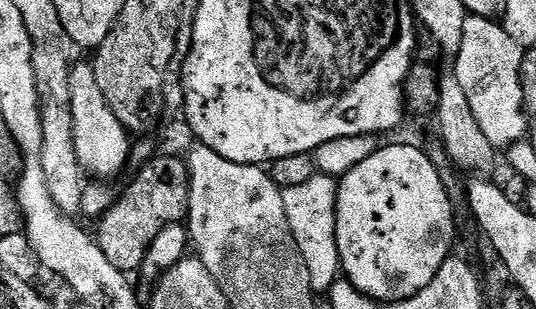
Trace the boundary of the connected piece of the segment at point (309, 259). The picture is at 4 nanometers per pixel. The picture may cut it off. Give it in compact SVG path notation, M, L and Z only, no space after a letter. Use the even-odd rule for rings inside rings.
M316 173L309 181L296 185L293 189L282 189L285 201L285 217L289 217L289 229L293 229L293 237L301 249L301 257L305 257L305 266L309 268L309 285L317 293L330 292L331 286L341 278L339 266L339 250L337 249L337 197L339 196L339 179L333 175Z

